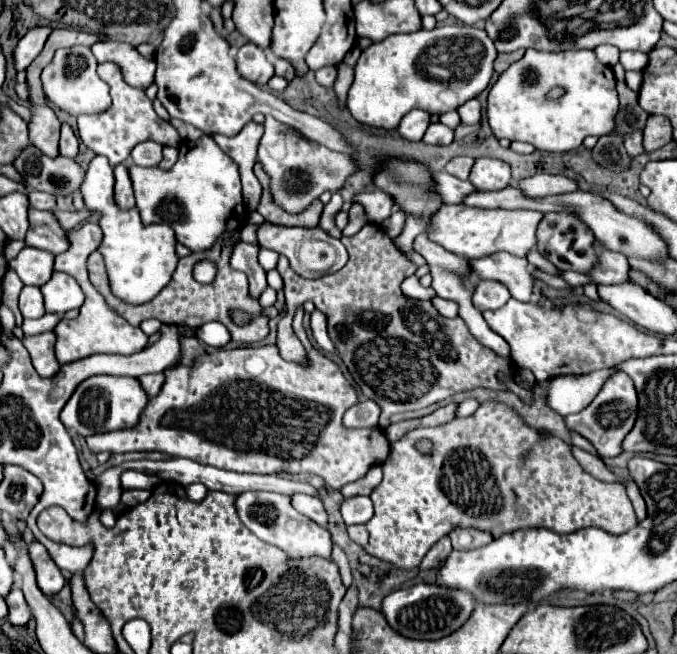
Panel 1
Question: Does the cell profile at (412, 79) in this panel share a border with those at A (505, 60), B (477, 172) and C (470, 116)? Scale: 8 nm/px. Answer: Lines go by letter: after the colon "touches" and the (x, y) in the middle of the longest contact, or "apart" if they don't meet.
A: touches (494, 61)
B: apart
C: touches (465, 102)

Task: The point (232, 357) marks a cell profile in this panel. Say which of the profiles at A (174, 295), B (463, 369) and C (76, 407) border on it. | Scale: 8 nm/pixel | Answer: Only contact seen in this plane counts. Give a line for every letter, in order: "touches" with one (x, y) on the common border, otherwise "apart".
A: touches (249, 345)
B: touches (298, 339)
C: touches (123, 428)

